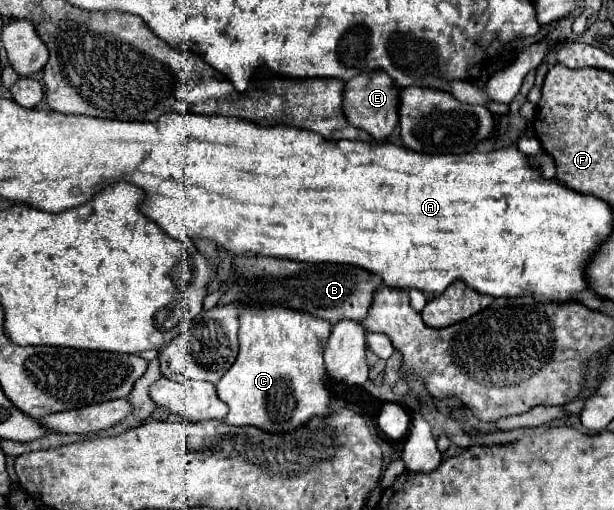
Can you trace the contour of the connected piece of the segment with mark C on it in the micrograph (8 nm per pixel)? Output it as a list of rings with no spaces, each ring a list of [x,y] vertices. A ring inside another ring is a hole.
[[[238,305],[236,309],[240,321],[238,359],[216,385],[218,397],[230,407],[224,423],[240,427],[254,425],[278,433],[294,429],[314,415],[330,413],[332,391],[328,387],[322,351],[332,325],[328,321],[316,321],[316,317],[308,317],[306,313],[292,313],[292,309],[248,309],[248,305]]]

